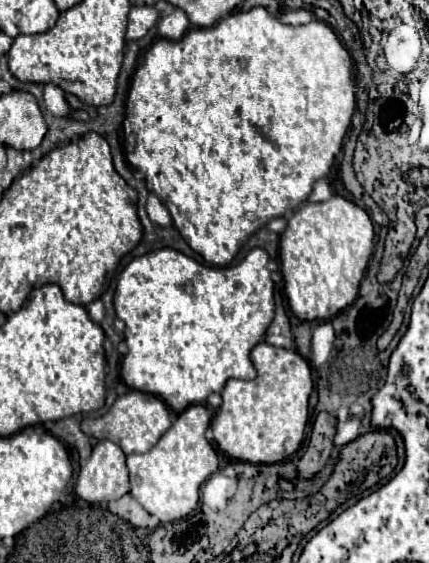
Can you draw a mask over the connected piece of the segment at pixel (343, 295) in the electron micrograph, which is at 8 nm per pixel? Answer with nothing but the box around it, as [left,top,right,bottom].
[280,196,374,320]

